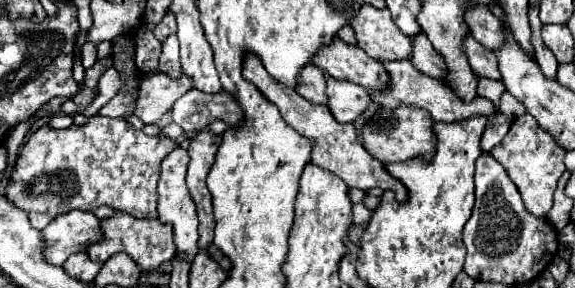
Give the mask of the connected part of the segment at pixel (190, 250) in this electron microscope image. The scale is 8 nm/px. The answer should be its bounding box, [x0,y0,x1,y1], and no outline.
[157,147,199,261]

